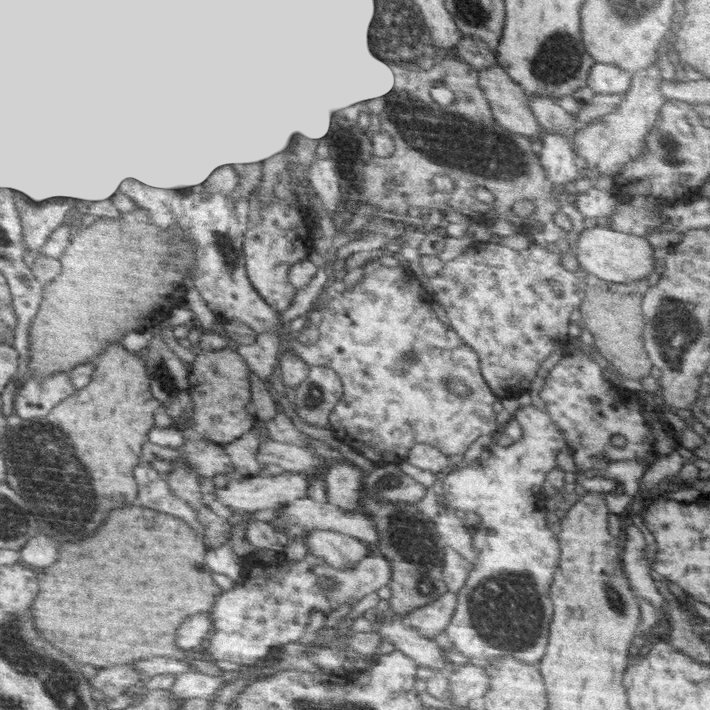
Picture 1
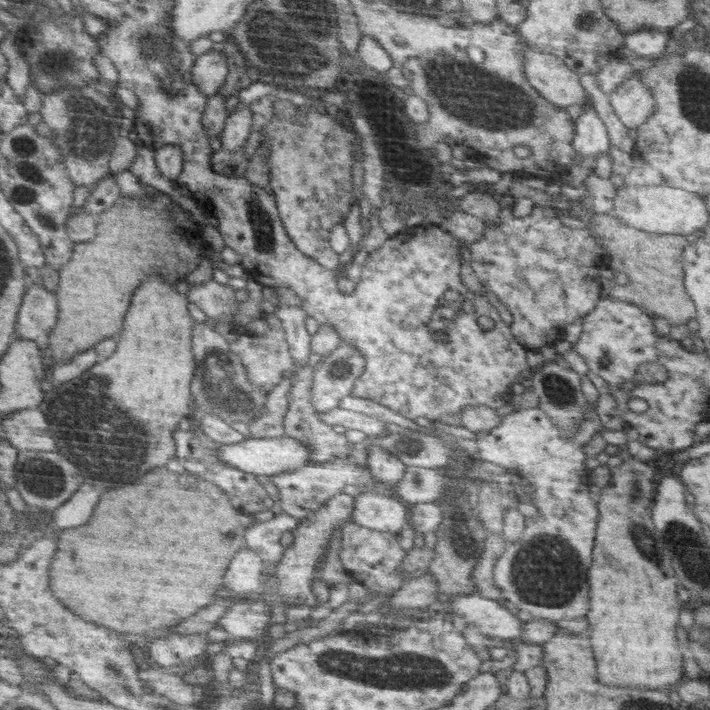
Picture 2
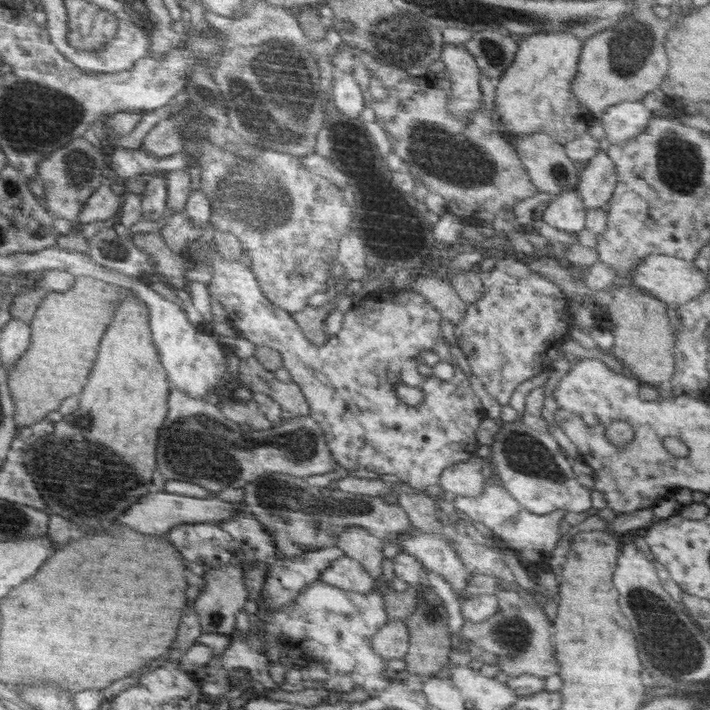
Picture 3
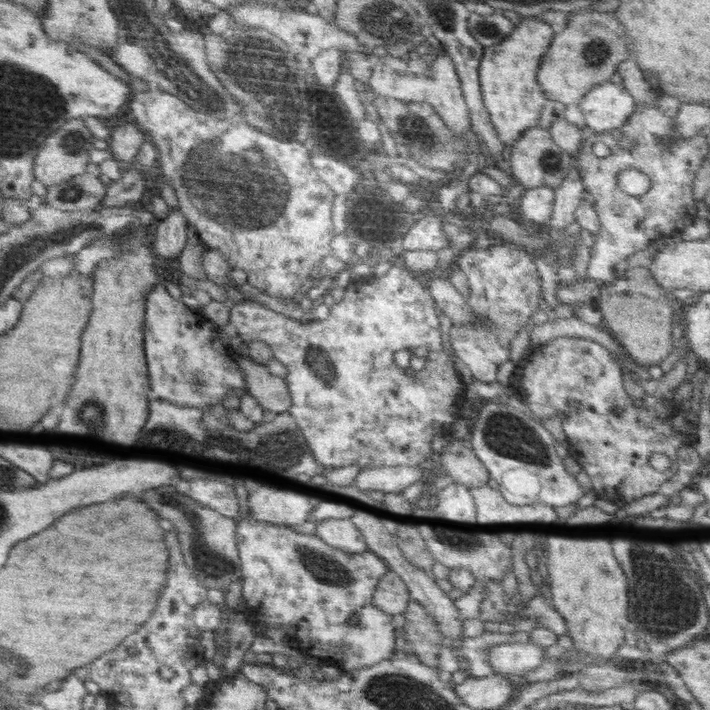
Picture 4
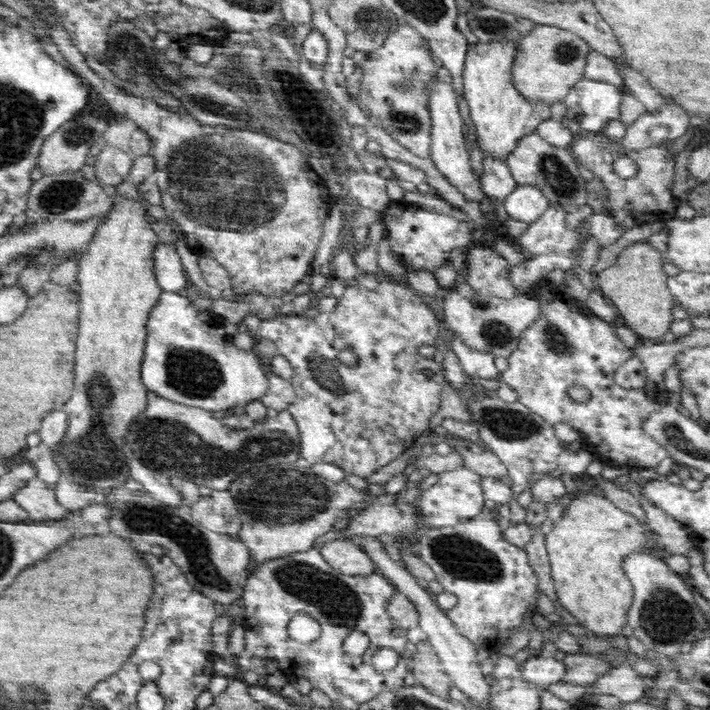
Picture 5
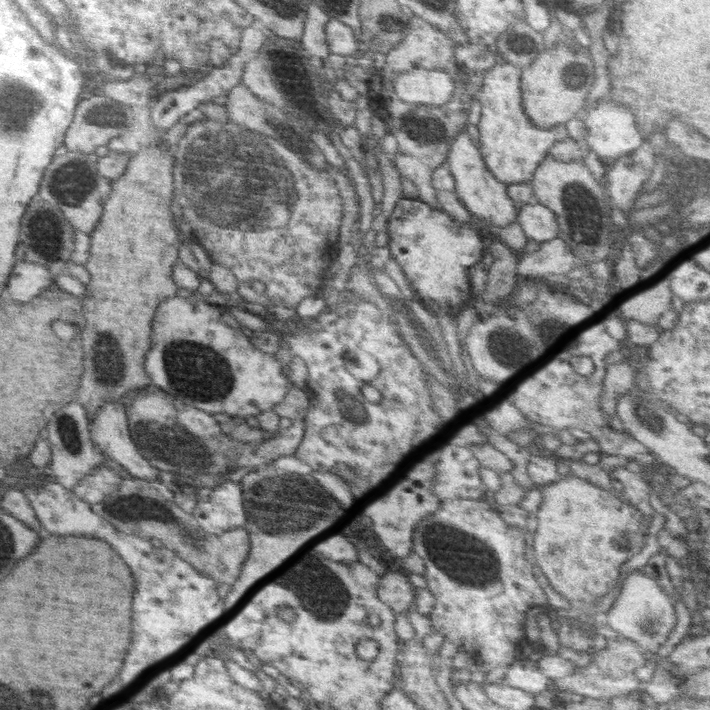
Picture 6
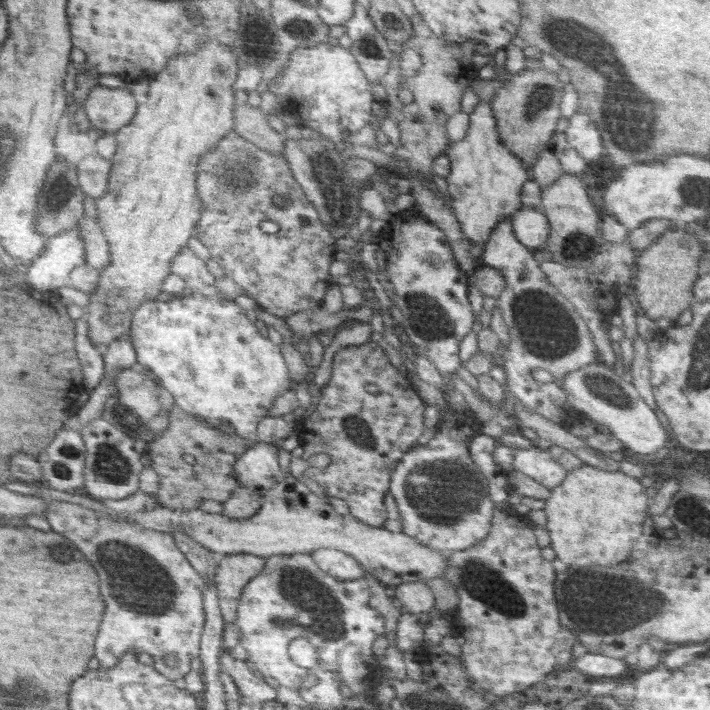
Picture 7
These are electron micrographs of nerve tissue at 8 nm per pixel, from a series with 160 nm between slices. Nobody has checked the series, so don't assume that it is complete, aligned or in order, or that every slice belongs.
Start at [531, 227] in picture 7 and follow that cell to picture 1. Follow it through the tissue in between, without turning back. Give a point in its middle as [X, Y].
[559, 159]

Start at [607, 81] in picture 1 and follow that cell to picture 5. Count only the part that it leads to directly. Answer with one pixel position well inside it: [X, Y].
[596, 103]

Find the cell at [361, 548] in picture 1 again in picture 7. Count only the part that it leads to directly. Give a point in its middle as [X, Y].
[340, 565]

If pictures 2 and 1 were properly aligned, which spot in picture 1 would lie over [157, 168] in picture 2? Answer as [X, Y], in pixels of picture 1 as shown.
[122, 207]

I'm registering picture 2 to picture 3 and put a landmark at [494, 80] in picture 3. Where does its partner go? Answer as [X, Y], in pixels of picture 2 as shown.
[513, 19]

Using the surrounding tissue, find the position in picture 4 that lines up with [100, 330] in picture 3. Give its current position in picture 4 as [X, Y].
[85, 321]

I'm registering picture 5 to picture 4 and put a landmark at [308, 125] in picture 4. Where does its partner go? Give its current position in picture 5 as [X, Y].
[297, 122]

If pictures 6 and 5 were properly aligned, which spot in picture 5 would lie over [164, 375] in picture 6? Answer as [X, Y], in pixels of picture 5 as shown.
[157, 379]

